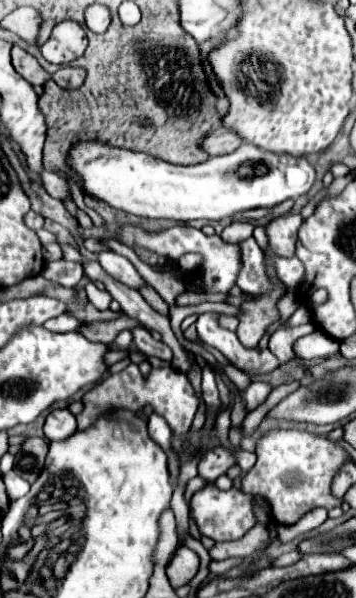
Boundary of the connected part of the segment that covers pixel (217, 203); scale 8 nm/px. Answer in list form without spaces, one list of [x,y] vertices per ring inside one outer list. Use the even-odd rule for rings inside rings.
[[[87,141],[75,143],[69,149],[67,167],[79,177],[87,195],[113,209],[137,217],[171,219],[179,223],[193,219],[217,221],[257,207],[271,209],[287,199],[305,195],[315,181],[315,169],[303,157],[275,155],[249,145],[241,145],[229,155],[209,157],[197,165],[173,165],[147,153]]]

